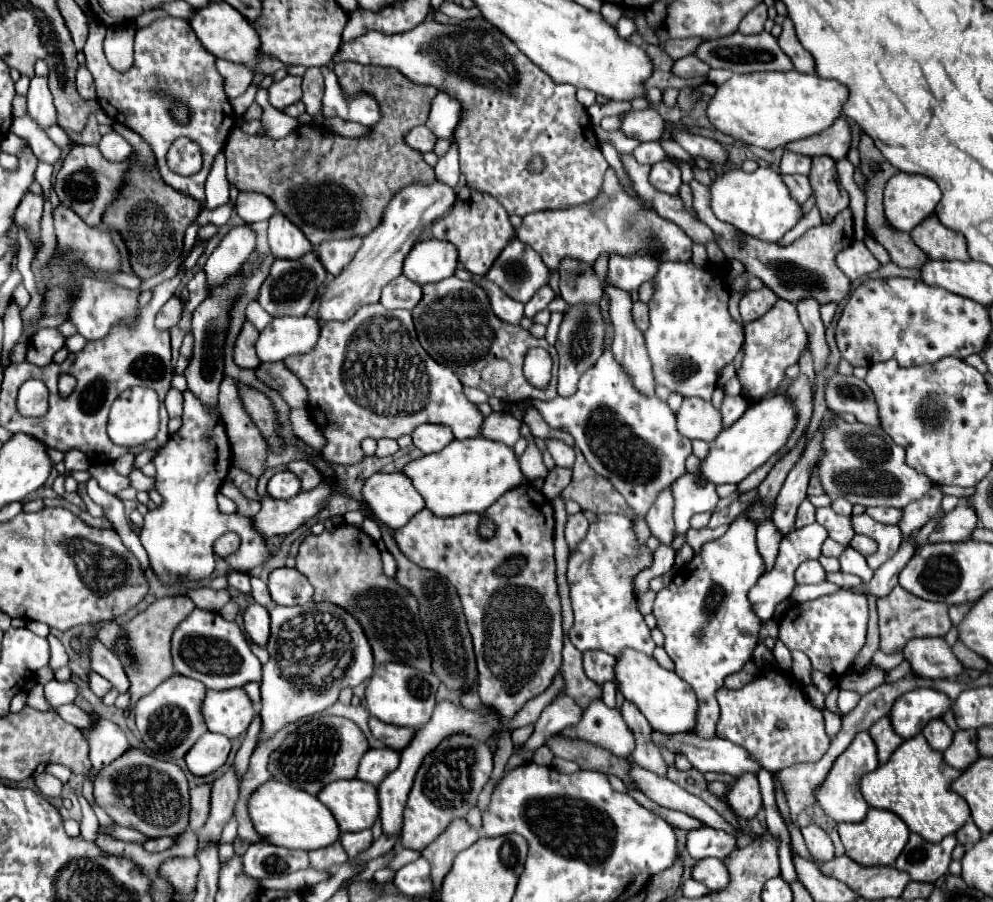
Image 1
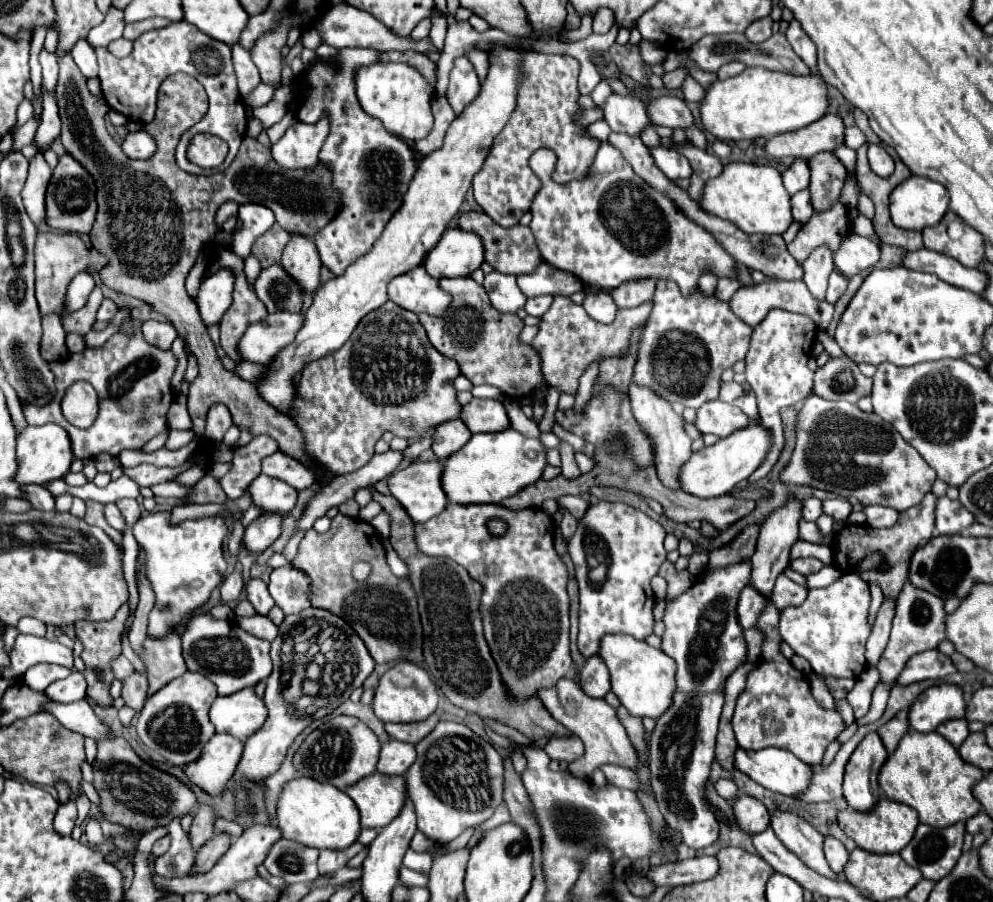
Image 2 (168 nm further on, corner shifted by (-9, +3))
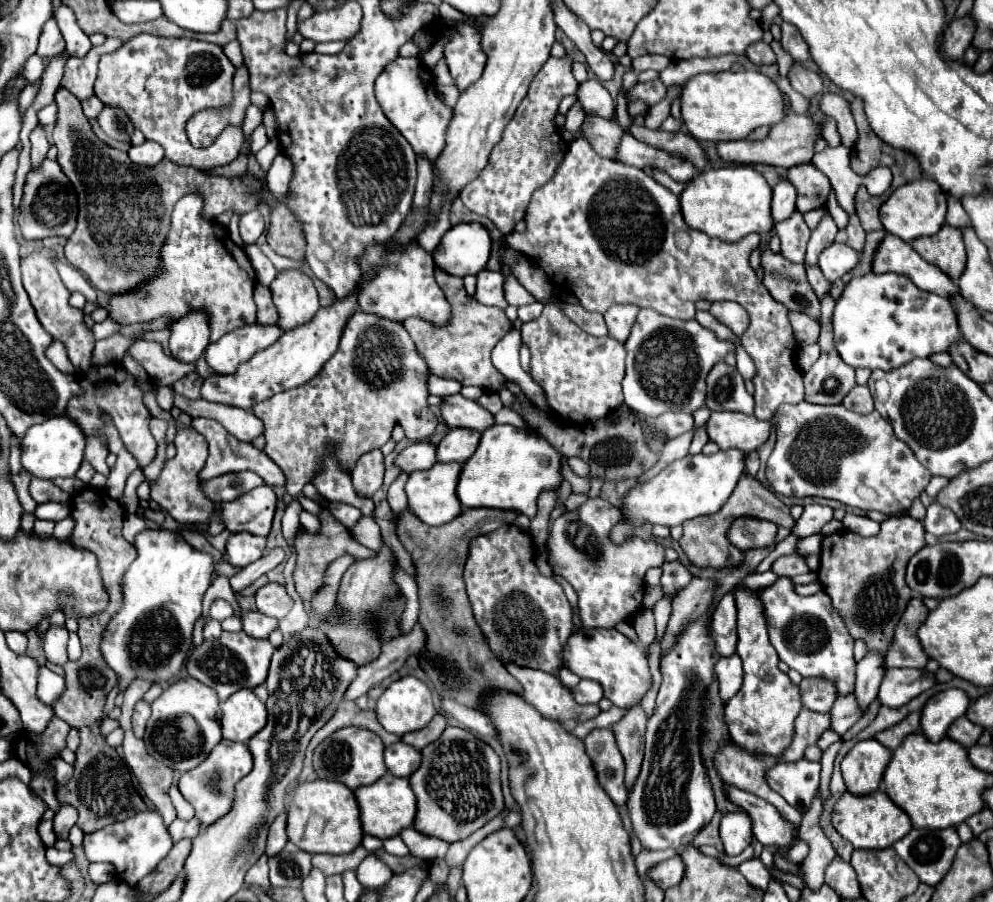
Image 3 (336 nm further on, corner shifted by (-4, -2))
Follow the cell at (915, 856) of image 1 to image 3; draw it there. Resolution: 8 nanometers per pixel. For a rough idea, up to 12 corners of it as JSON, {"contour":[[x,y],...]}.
{"contour":[[955,828],[911,830],[899,858],[935,886],[961,846]]}

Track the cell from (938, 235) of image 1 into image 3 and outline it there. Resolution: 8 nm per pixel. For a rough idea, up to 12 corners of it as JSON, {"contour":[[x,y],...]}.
{"contour":[[945,224],[911,246],[953,282],[967,254],[959,228]]}

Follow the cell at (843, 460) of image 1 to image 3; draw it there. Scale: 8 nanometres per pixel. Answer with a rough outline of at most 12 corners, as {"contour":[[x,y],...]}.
{"contour":[[783,404],[767,480],[893,516],[931,472],[875,410]]}

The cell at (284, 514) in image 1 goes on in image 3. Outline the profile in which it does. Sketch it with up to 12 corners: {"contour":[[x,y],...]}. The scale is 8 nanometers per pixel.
{"contour":[[233,534],[225,554],[245,568],[265,554],[265,538]]}

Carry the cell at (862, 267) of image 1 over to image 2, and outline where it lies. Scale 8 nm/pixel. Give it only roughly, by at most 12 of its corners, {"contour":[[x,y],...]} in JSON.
{"contour":[[850,233],[834,253],[834,265],[848,277],[870,269],[880,247]]}

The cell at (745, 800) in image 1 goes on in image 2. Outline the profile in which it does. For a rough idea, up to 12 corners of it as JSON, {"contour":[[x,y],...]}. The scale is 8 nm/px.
{"contour":[[750,795],[734,803],[738,825],[760,833],[770,825],[766,805]]}

